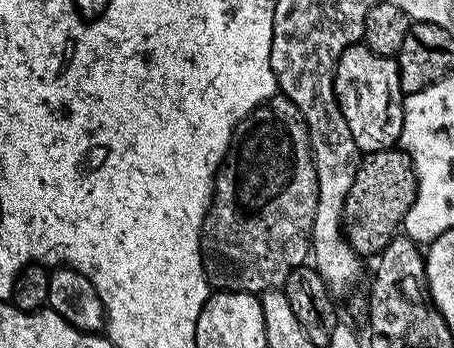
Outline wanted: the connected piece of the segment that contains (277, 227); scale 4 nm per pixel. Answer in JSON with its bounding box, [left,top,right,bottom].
[199,94,318,294]

